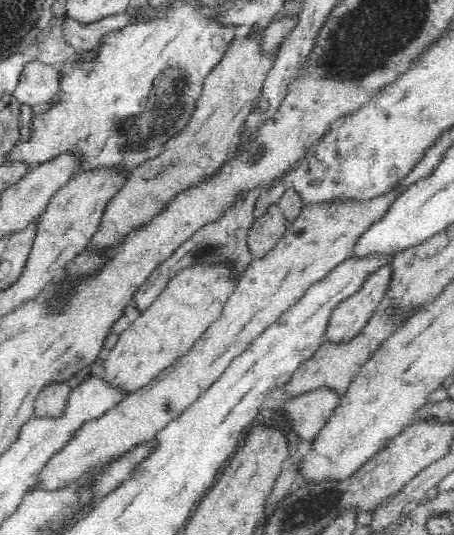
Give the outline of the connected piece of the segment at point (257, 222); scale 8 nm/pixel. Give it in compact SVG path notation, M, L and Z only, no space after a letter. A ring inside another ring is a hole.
M277 203L272 204L260 219L256 218L247 233L247 244L253 258L266 256L281 240L287 225Z

